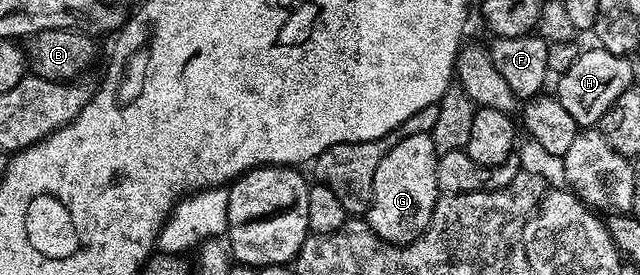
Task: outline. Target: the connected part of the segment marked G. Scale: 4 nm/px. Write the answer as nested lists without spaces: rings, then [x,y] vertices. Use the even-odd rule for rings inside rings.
[[[420,132],[411,134],[395,146],[391,146],[391,150],[387,150],[387,154],[379,162],[379,166],[375,166],[373,200],[369,204],[367,222],[381,240],[386,240],[388,244],[410,244],[412,240],[417,240],[425,233],[433,217],[439,195],[435,178],[438,155],[432,135],[428,132]]]

